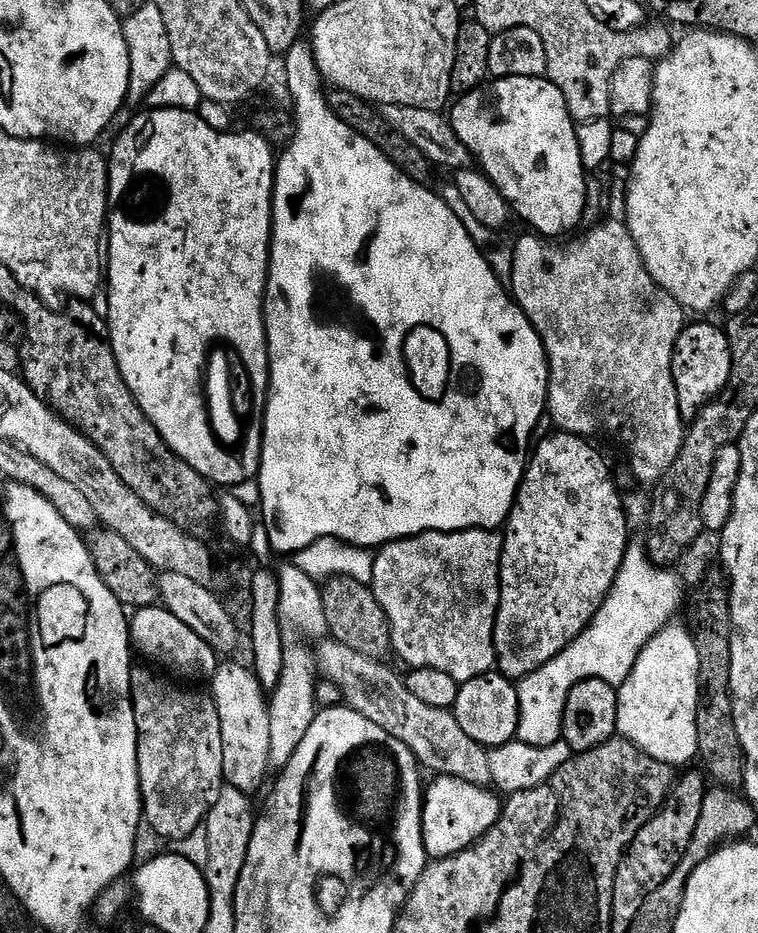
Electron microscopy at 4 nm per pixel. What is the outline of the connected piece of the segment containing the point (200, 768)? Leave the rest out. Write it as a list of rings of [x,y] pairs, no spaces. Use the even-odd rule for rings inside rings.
[[[137,667],[132,673],[132,701],[138,726],[138,770],[140,771],[140,795],[144,801],[143,815],[156,827],[160,836],[180,840],[208,819],[214,802],[226,787],[224,775],[224,746],[222,722],[218,706],[211,695],[187,692],[151,672],[151,667]]]

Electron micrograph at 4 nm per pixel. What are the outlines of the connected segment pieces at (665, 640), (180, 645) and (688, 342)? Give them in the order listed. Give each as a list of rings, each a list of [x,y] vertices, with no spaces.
[[[669,622],[646,642],[634,670],[619,685],[616,731],[658,762],[669,766],[697,759],[698,706],[700,705],[700,651],[687,627]]]
[[[163,606],[135,609],[130,620],[130,639],[135,651],[140,652],[153,665],[161,664],[180,676],[189,676],[192,680],[211,678],[216,675],[218,667],[218,653],[208,643],[196,634],[182,618],[178,618],[173,612],[169,612]]]
[[[689,323],[678,338],[672,363],[681,412],[699,413],[700,409],[726,386],[731,369],[732,347],[728,341],[727,331],[721,325],[719,328],[716,324]]]

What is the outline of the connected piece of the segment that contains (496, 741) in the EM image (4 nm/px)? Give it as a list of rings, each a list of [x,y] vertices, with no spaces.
[[[499,670],[463,681],[458,702],[452,709],[453,716],[462,730],[476,742],[489,749],[499,748],[517,739],[520,731],[520,691],[511,677]]]

